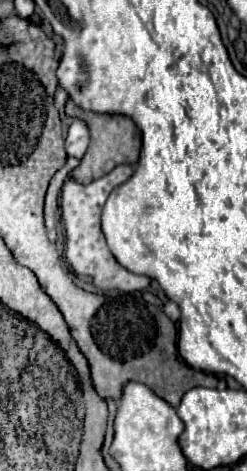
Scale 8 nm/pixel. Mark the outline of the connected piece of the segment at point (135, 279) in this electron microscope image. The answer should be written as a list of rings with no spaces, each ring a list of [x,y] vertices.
[[[124,164],[116,166],[110,174],[90,182],[90,184],[78,184],[72,178],[66,180],[62,188],[62,198],[60,198],[60,210],[62,210],[62,222],[66,228],[66,260],[72,266],[74,274],[84,274],[94,278],[94,286],[100,290],[122,290],[122,292],[136,292],[136,290],[146,290],[150,284],[148,276],[138,276],[128,272],[124,266],[116,262],[112,252],[108,250],[108,244],[104,240],[104,234],[100,230],[100,214],[106,204],[108,194],[118,188],[122,182],[126,182],[132,176],[134,168]]]

